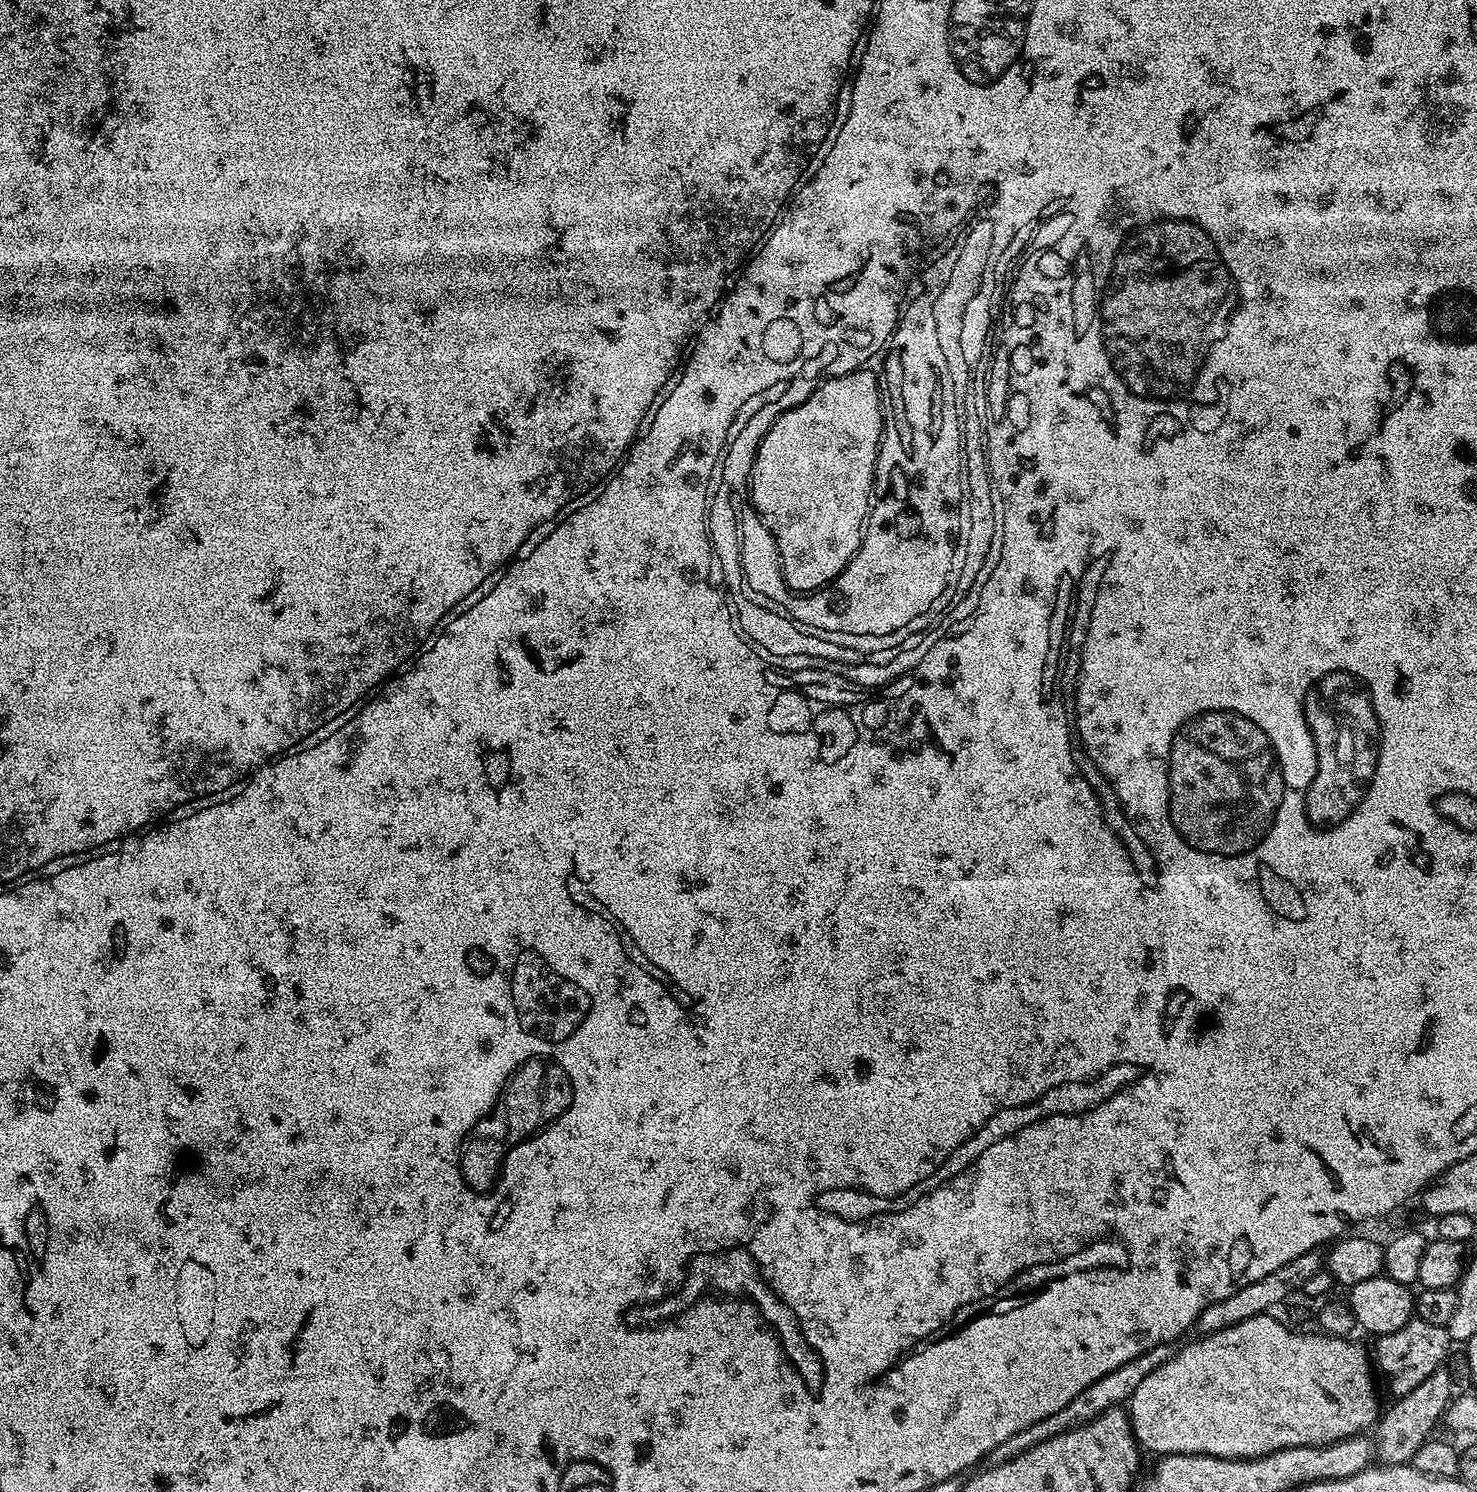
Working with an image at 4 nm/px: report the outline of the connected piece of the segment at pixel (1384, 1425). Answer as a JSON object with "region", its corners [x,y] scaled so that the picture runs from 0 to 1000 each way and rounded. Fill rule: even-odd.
{"region":[[[976,918],[968,921],[965,926],[960,926],[955,934],[947,936],[945,942],[940,947],[934,950],[931,955],[930,960],[930,976],[935,982],[942,983],[944,981],[953,982],[965,965],[970,962],[970,956],[976,954],[976,950],[980,945],[980,942],[984,938],[983,933],[983,922],[980,918]],[[934,978],[934,979],[934,979]]]}

